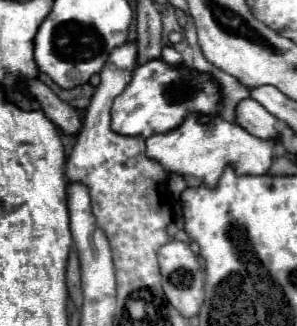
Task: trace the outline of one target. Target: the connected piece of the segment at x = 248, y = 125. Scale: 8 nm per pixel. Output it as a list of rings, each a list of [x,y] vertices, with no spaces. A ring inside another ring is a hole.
[[[250,97],[242,99],[236,107],[236,123],[256,137],[262,137],[262,139],[276,137],[276,129],[274,129],[276,121],[278,119],[274,115],[264,111],[264,107],[260,107],[260,103],[256,103]]]

